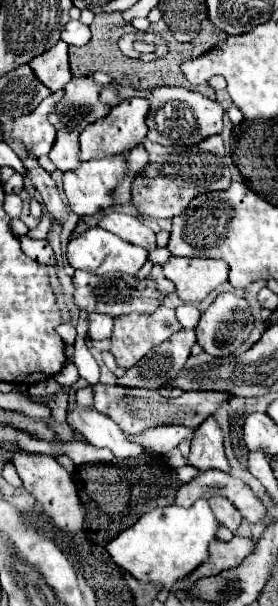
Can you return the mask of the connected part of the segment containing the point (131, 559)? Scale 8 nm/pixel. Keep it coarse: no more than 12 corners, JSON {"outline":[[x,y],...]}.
{"outline":[[208,500],[146,512],[106,548],[140,582],[172,588],[208,560]]}

